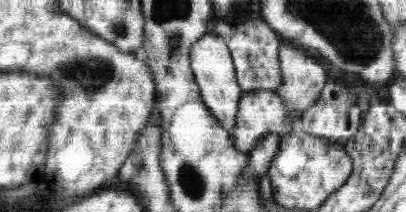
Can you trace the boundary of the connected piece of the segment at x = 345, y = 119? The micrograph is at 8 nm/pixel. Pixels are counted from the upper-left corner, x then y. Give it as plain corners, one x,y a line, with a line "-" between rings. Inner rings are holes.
328,82
315,104
303,112
299,128
342,143
356,134
362,121
360,114
355,96
348,94
346,87

